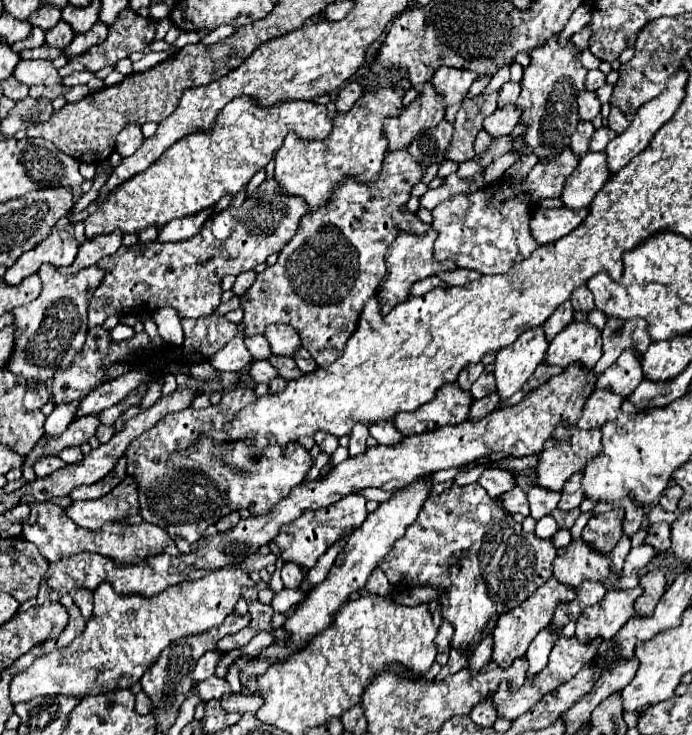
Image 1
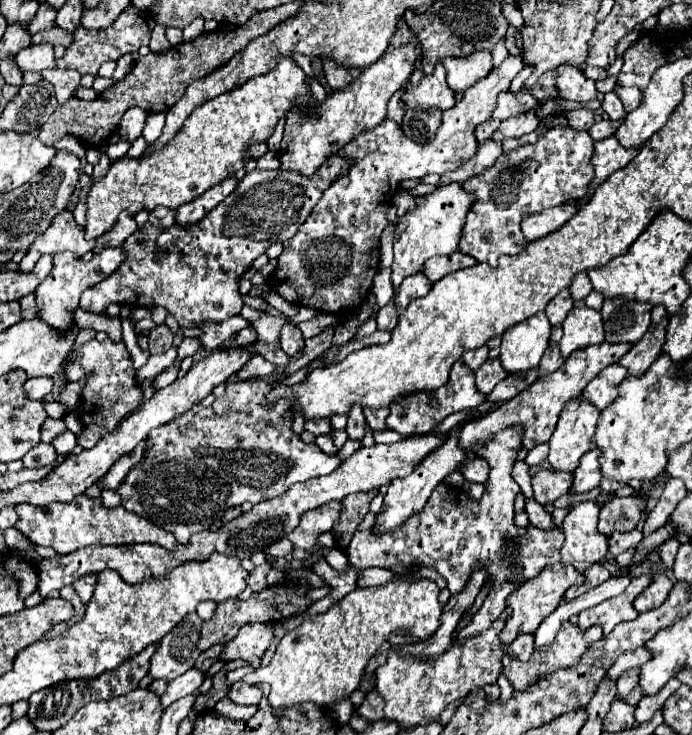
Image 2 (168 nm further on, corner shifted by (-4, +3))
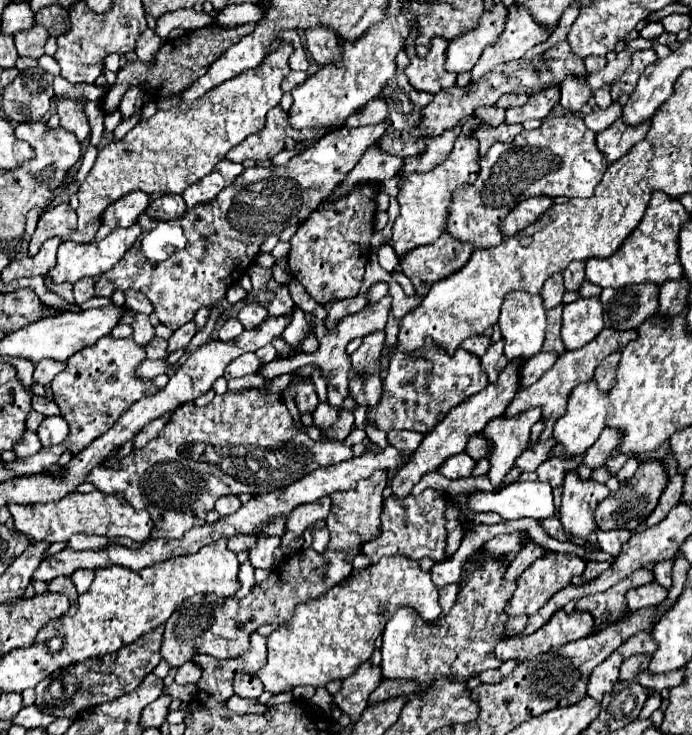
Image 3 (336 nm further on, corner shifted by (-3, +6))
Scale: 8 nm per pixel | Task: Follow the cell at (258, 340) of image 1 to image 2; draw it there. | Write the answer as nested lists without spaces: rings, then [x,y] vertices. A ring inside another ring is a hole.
[[[248,325],[248,327],[244,327],[244,329],[240,329],[238,333],[236,333],[236,337],[234,337],[234,341],[236,341],[236,345],[240,345],[240,347],[244,347],[244,345],[252,345],[252,343],[256,343],[256,331]]]

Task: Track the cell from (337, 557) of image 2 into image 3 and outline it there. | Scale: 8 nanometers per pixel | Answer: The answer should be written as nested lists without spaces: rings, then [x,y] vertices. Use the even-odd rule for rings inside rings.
[[[327,528],[313,530],[313,548],[315,548],[317,552],[325,552],[327,544],[329,544],[329,532],[327,532]]]

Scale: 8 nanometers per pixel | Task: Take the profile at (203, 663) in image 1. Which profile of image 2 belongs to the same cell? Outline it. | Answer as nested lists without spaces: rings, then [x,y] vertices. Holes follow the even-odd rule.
[[[198,669],[186,671],[184,675],[180,675],[178,679],[174,679],[172,683],[168,683],[168,689],[166,689],[164,695],[160,697],[162,709],[170,707],[176,699],[182,699],[184,695],[194,693],[202,683],[204,683],[204,673],[200,673]]]

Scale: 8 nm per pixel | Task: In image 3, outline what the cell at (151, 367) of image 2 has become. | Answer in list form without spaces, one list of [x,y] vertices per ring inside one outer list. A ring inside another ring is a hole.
[[[191,322],[191,324],[183,324],[183,328],[177,328],[175,332],[173,332],[173,336],[169,338],[169,346],[167,346],[167,352],[175,352],[175,350],[179,350],[179,348],[185,348],[187,344],[189,344],[189,340],[193,338],[193,334],[197,332],[197,328],[195,328],[195,324]]]

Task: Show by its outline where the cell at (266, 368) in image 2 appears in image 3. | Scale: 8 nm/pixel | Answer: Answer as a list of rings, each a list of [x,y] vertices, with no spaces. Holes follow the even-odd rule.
[[[243,354],[239,356],[235,362],[231,362],[227,368],[225,368],[225,378],[231,380],[231,378],[241,378],[241,376],[247,376],[247,374],[257,374],[261,370],[261,360],[255,356],[255,354]]]

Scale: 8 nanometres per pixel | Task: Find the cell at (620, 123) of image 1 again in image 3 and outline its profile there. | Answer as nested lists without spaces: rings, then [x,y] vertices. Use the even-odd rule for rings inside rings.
[[[603,86],[603,88],[599,88],[595,94],[595,100],[597,100],[597,106],[599,108],[609,108],[611,104],[613,104],[613,100],[611,100],[611,94],[609,94],[609,86]]]

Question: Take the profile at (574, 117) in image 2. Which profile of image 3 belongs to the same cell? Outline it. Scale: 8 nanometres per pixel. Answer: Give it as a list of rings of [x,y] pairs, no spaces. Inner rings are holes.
[[[563,80],[559,104],[563,108],[571,110],[573,114],[577,114],[587,104],[589,96],[591,96],[591,90],[589,90],[585,80]]]

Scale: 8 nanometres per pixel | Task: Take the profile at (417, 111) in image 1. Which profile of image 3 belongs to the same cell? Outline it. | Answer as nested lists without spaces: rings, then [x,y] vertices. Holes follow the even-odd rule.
[[[435,38],[431,42],[431,50],[427,58],[411,58],[411,64],[405,68],[405,74],[409,78],[409,84],[419,90],[419,92],[441,92],[451,86],[455,86],[455,74],[445,70],[445,52],[447,52],[447,42]]]

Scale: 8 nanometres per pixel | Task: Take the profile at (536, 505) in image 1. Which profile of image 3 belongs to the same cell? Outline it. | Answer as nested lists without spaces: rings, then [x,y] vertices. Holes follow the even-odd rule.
[[[547,458],[535,472],[541,482],[549,482],[553,488],[563,486],[563,480],[569,472],[577,470],[583,460],[567,460],[567,458]]]

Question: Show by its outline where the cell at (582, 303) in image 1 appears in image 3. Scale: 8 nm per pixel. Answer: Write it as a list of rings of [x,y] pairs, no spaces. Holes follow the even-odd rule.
[[[571,262],[565,272],[563,272],[563,278],[565,278],[565,288],[567,290],[579,290],[583,280],[585,280],[585,262]]]

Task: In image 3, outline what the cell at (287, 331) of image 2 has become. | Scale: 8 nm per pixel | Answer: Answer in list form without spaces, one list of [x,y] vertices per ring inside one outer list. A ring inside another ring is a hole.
[[[283,286],[281,290],[277,290],[277,296],[271,300],[271,304],[269,304],[269,314],[271,316],[283,316],[283,314],[293,314],[293,300],[291,300],[291,296],[289,296],[289,290],[287,290],[287,286]]]

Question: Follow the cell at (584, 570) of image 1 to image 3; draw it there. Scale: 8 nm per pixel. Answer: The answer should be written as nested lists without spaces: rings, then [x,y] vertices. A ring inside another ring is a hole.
[[[569,472],[567,480],[563,482],[563,502],[559,508],[559,520],[563,524],[563,530],[581,540],[589,540],[589,536],[597,530],[593,512],[599,500],[607,496],[609,490],[605,484],[579,480],[575,472]]]

